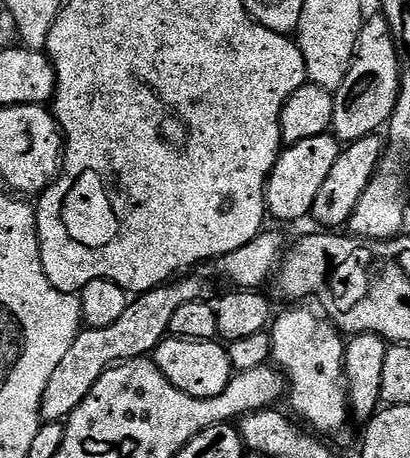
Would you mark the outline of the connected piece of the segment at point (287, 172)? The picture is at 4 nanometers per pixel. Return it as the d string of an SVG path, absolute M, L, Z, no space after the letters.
M332 132L286 145L277 158L275 168L269 173L269 183L265 186L266 211L281 222L308 219L312 215L315 198L319 196L319 190L327 181L331 168L335 168L335 160L339 160L342 149L342 143Z

